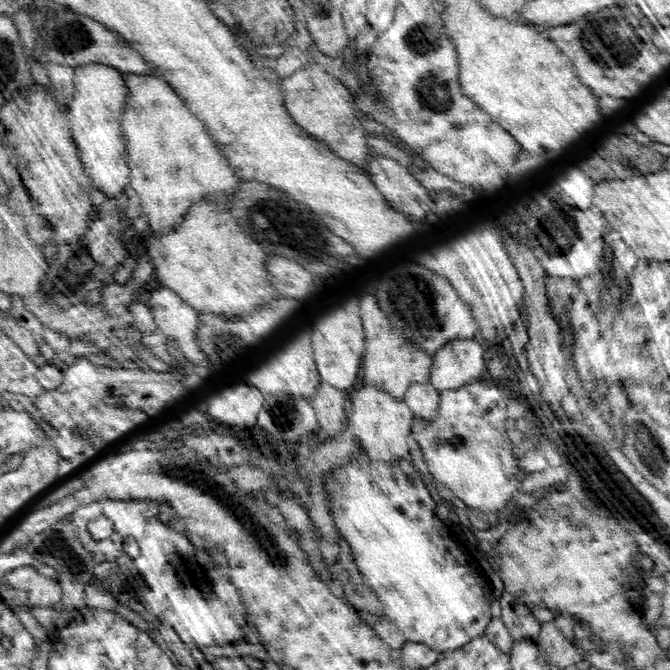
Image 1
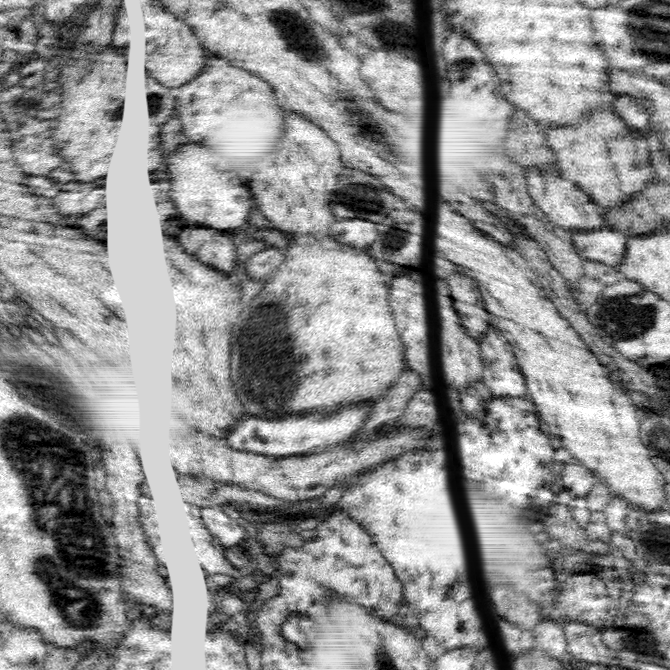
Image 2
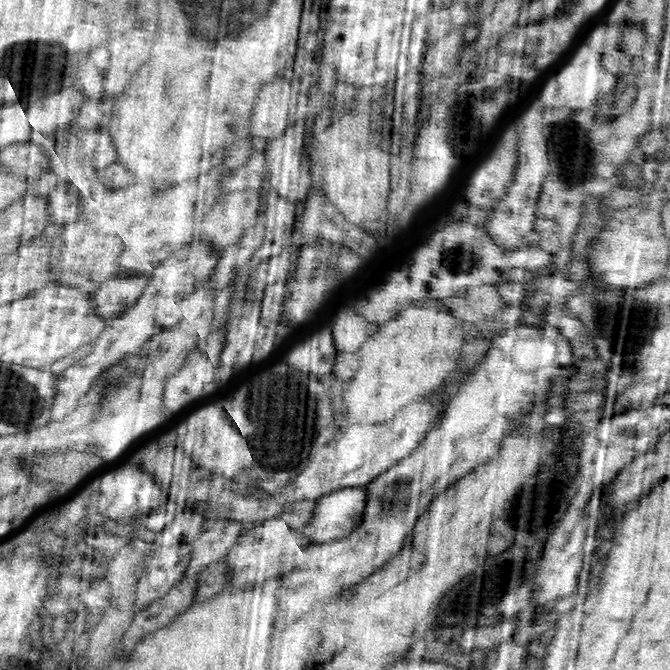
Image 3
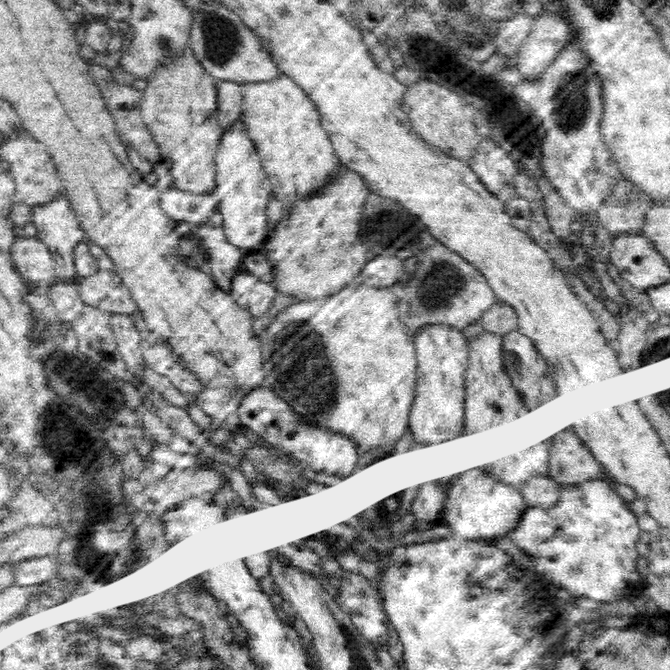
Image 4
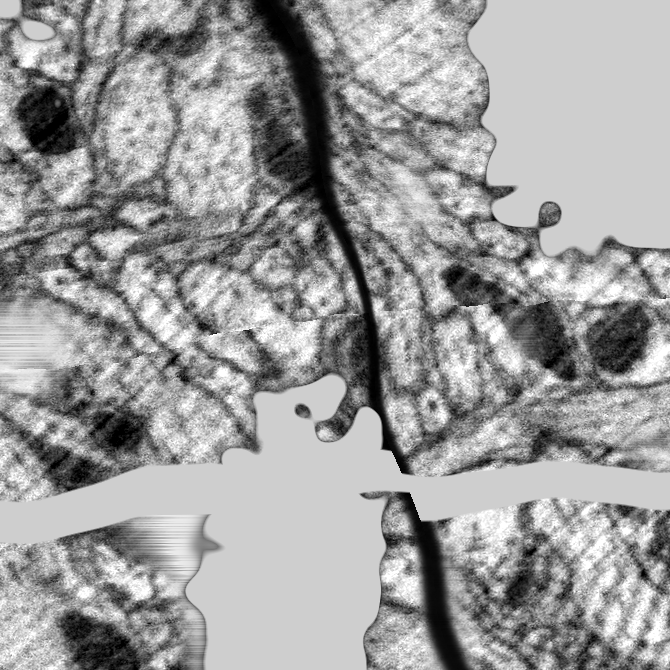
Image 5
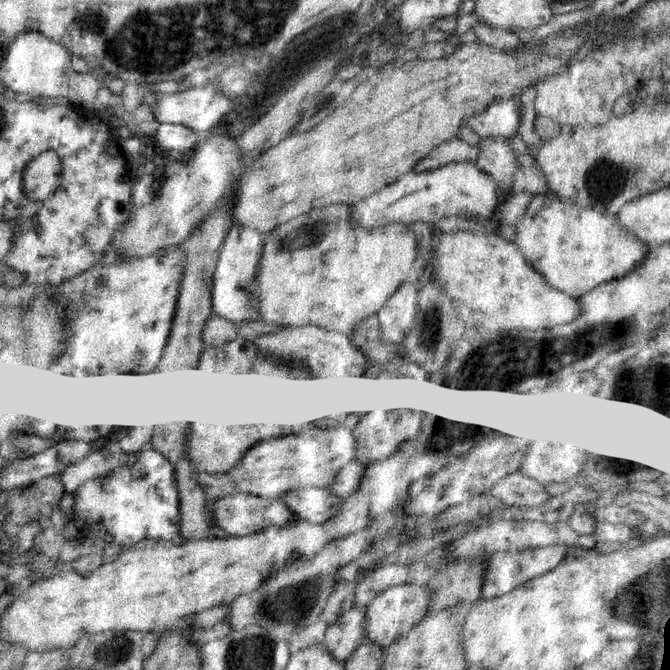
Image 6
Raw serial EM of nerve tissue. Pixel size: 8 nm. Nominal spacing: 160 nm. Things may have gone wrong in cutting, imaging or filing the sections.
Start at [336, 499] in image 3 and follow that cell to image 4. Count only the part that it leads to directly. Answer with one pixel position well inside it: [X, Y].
[272, 418]

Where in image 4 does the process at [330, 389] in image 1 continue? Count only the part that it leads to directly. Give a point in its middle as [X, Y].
[427, 504]

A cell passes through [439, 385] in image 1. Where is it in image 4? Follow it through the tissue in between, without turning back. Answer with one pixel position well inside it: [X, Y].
[571, 460]

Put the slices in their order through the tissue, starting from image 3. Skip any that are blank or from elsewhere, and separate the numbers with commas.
3, 5, 6, 2, 4, 1

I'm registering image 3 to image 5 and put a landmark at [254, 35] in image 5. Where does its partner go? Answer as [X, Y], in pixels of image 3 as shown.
[412, 147]

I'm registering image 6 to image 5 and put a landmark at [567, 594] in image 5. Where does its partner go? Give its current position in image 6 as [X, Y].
[69, 565]

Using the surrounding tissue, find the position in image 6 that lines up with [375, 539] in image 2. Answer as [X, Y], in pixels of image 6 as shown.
[105, 264]

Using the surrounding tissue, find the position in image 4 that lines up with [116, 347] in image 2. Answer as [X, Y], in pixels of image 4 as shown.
[189, 353]

